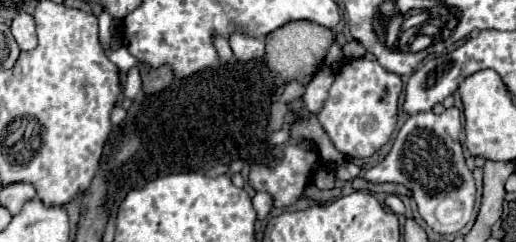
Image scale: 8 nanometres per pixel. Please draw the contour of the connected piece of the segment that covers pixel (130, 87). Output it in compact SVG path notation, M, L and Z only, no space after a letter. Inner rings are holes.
M131 67L127 73L127 83L125 83L125 95L133 99L133 95L137 95L141 91L141 77L139 77L139 69Z

